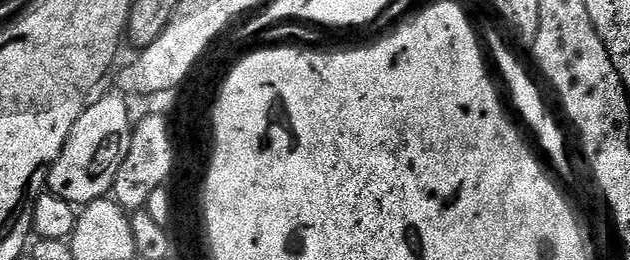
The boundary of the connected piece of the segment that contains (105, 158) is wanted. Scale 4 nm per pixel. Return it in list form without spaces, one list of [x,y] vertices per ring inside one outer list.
[[[118,95],[103,96],[100,100],[95,98],[88,103],[73,130],[69,130],[69,138],[57,162],[47,171],[46,191],[76,206],[92,204],[94,200],[104,199],[110,193],[117,170],[121,162],[125,162],[125,154],[129,154],[133,127],[128,97]]]

